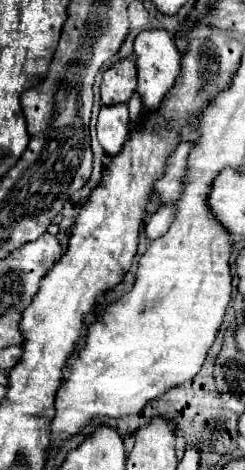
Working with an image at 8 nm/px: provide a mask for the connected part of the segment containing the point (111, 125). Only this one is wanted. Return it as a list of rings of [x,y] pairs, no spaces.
[[[127,104],[101,106],[97,118],[97,138],[99,144],[105,148],[105,152],[115,156],[123,148],[129,130],[131,130],[131,122],[129,122]]]

